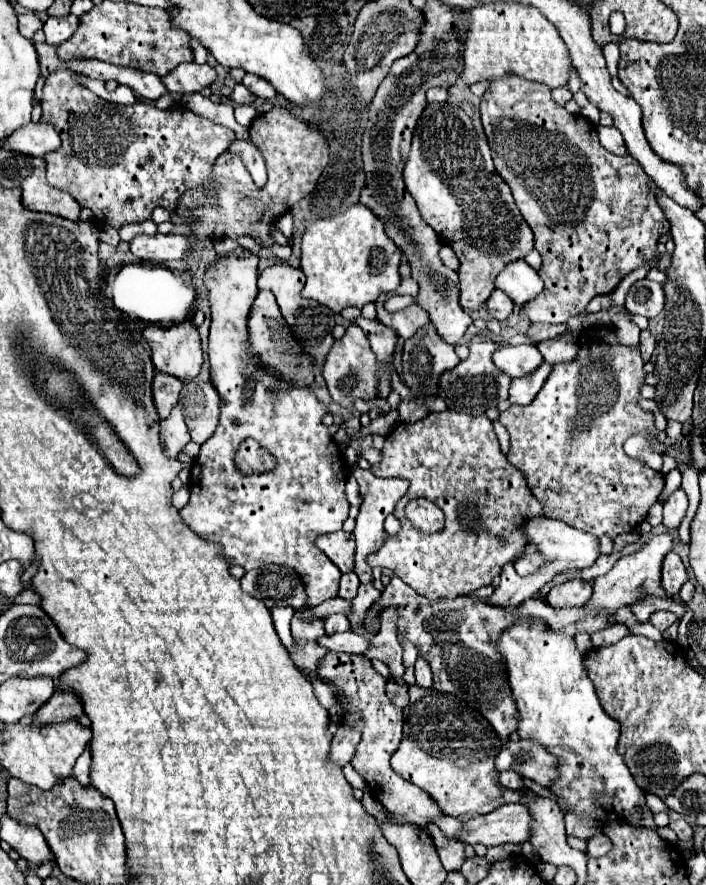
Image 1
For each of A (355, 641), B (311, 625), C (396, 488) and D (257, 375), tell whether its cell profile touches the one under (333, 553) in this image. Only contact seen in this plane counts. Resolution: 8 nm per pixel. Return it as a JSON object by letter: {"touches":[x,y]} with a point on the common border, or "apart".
{"A":"apart","B":"apart","C":{"touches":[354,550]},"D":{"touches":[325,554]}}

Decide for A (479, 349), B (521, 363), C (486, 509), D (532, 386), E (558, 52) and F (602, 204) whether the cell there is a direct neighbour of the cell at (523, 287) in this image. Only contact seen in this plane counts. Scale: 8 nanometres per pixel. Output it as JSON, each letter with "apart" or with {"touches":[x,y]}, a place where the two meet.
{"A":"apart","B":"apart","C":"apart","D":"apart","E":"apart","F":{"touches":[540,292]}}

